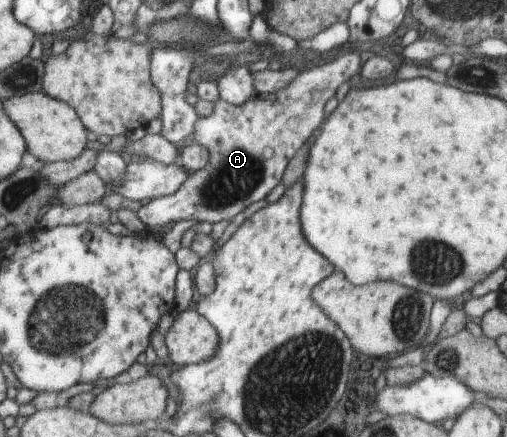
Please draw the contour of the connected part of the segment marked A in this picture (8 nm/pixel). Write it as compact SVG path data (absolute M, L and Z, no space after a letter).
M355 49L322 66L312 66L310 70L299 72L299 76L288 87L279 89L275 93L256 94L242 106L234 106L219 98L214 103L213 113L198 119L191 136L196 144L208 149L207 165L190 173L186 182L174 194L151 199L148 204L141 206L136 212L140 220L148 228L162 228L162 225L194 219L214 224L221 220L232 221L236 214L248 208L250 204L264 200L283 180L283 174L290 159L303 148L304 144L314 142L316 132L324 124L323 108L326 102L336 94L336 90L344 82L348 82L354 74L359 74L362 62L359 50Z

